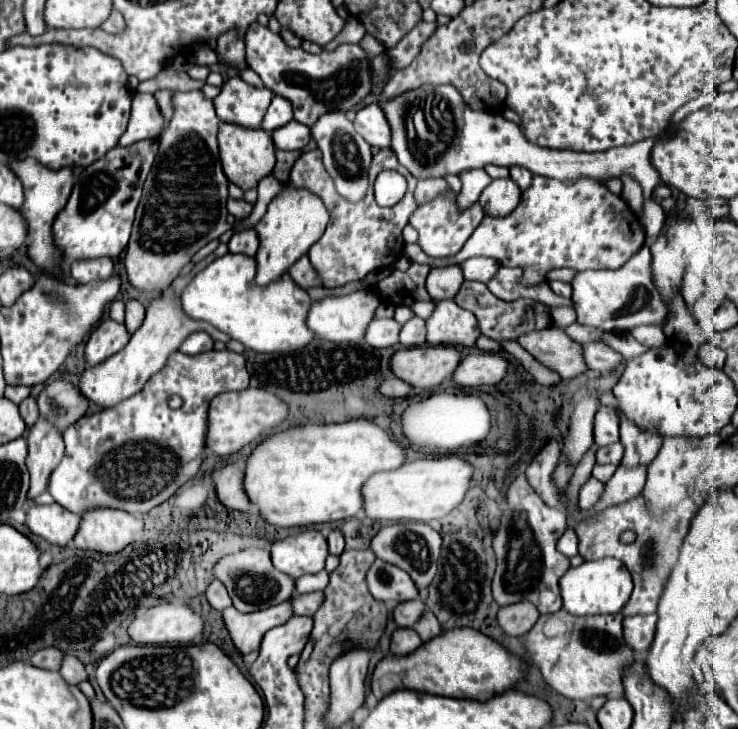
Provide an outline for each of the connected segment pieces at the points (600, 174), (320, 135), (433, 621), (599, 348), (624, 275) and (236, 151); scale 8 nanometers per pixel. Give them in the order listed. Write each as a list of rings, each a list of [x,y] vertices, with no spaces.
[[[423,85],[421,89],[407,91],[387,103],[379,103],[385,111],[387,121],[391,123],[393,143],[399,163],[407,167],[417,179],[429,177],[447,177],[461,175],[463,171],[481,169],[487,163],[495,165],[521,165],[527,167],[533,175],[545,175],[553,179],[577,179],[577,177],[593,177],[603,181],[607,177],[621,177],[629,173],[635,177],[645,193],[645,199],[651,197],[653,189],[659,185],[659,175],[651,167],[649,153],[655,139],[639,141],[627,147],[615,147],[601,153],[579,153],[567,149],[547,149],[529,143],[519,125],[503,119],[495,113],[473,111],[465,105],[463,97],[453,85]]]
[[[327,113],[323,115],[313,127],[311,135],[317,143],[317,147],[323,153],[323,165],[327,173],[333,177],[337,193],[345,197],[347,201],[361,201],[369,189],[369,165],[373,161],[371,145],[353,129],[353,123],[345,117],[345,113]]]
[[[425,611],[425,615],[421,617],[421,621],[415,625],[415,629],[417,629],[419,637],[423,639],[423,643],[441,635],[441,625],[439,625],[437,617],[431,611]]]
[[[601,341],[583,343],[583,359],[587,367],[597,373],[609,373],[611,369],[617,369],[623,361],[619,353],[615,353],[611,347],[607,347]]]
[[[643,245],[639,253],[635,253],[621,269],[615,271],[581,271],[571,281],[573,287],[573,303],[577,311],[577,323],[597,327],[611,333],[629,331],[635,325],[661,325],[665,319],[665,305],[651,283],[651,253],[649,247]]]
[[[219,123],[219,153],[221,153],[221,165],[227,175],[227,179],[235,185],[241,185],[241,189],[257,187],[259,179],[269,175],[275,167],[275,145],[267,131],[263,129],[249,129],[233,123]]]

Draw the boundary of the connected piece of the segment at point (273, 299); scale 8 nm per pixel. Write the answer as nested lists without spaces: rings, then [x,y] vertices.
[[[223,255],[209,267],[199,271],[181,293],[183,311],[195,321],[207,321],[213,327],[227,333],[231,339],[241,341],[247,349],[257,353],[287,353],[307,345],[313,333],[305,325],[309,295],[293,283],[293,279],[281,277],[281,281],[265,287],[255,285],[257,263],[245,255]]]

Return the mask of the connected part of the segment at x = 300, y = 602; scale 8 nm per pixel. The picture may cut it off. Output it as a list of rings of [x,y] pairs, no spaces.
[[[307,593],[307,595],[293,595],[291,605],[293,605],[293,615],[313,615],[319,605],[323,603],[323,593]]]

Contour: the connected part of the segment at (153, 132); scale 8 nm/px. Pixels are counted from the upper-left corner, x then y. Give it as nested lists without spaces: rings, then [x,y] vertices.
[[[135,93],[129,127],[121,135],[119,145],[129,147],[143,139],[157,139],[161,127],[163,127],[163,117],[159,113],[155,97],[149,93]]]

